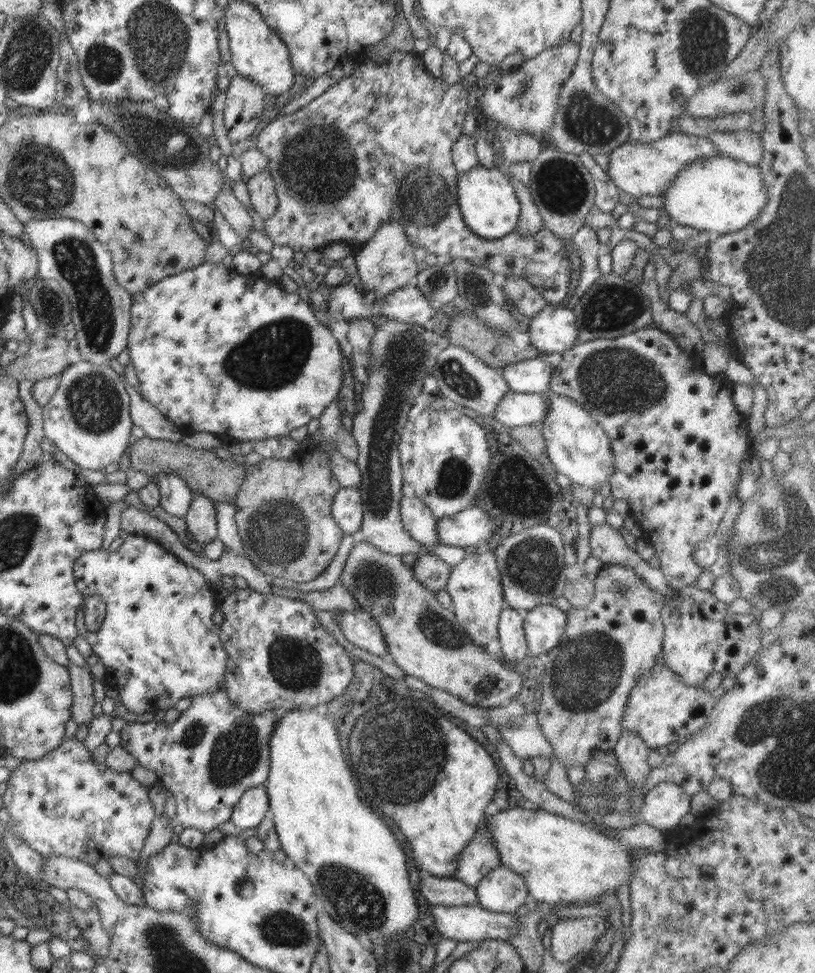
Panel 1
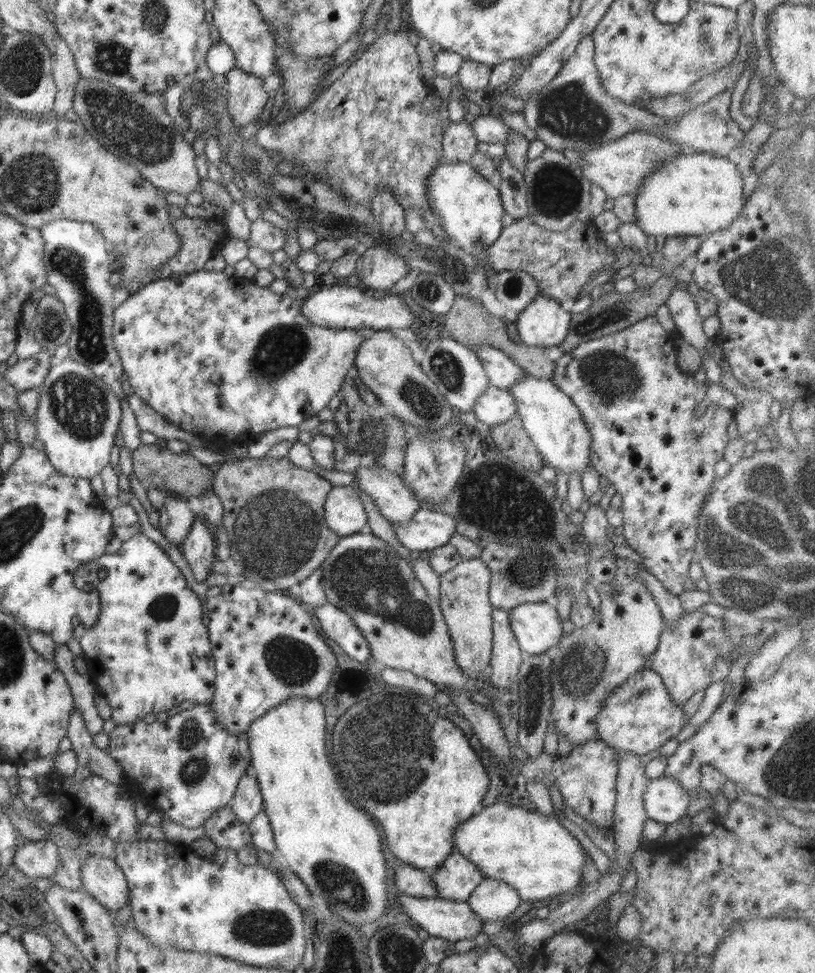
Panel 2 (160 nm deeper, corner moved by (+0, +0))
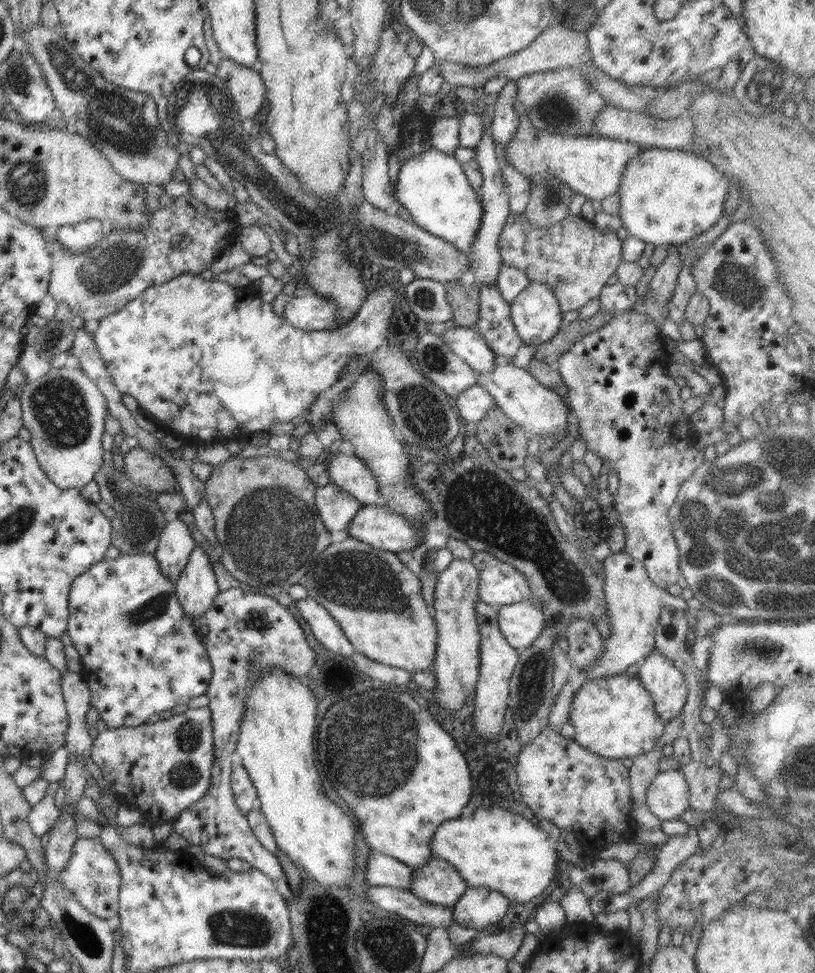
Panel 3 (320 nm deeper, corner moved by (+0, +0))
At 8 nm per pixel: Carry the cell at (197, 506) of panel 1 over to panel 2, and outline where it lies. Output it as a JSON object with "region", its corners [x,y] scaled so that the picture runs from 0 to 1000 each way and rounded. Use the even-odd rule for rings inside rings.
{"region":[[[239,532],[231,552],[225,555],[221,563],[228,573],[238,594],[244,599],[252,599],[258,594],[260,579],[264,573],[264,553],[250,536]]]}

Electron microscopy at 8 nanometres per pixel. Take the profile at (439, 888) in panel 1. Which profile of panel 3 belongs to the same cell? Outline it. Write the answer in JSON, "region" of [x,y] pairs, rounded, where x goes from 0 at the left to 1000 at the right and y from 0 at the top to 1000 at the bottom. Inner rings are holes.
{"region":[[[454,875],[447,892],[447,902],[452,910],[475,911],[491,915],[503,915],[508,894],[506,891],[480,880]]]}

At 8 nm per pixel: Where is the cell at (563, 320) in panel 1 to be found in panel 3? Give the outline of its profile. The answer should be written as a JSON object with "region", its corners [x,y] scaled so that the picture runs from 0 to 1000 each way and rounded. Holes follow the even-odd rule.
{"region":[[[650,289],[626,313],[636,345],[654,357],[680,346],[691,333],[686,310],[667,291]]]}

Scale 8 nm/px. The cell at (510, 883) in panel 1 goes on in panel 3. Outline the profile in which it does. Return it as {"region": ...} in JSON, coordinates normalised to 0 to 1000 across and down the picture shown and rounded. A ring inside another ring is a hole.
{"region":[[[574,912],[567,923],[560,927],[556,946],[566,953],[591,958],[599,951],[616,946],[623,937],[626,925],[611,916]]]}

